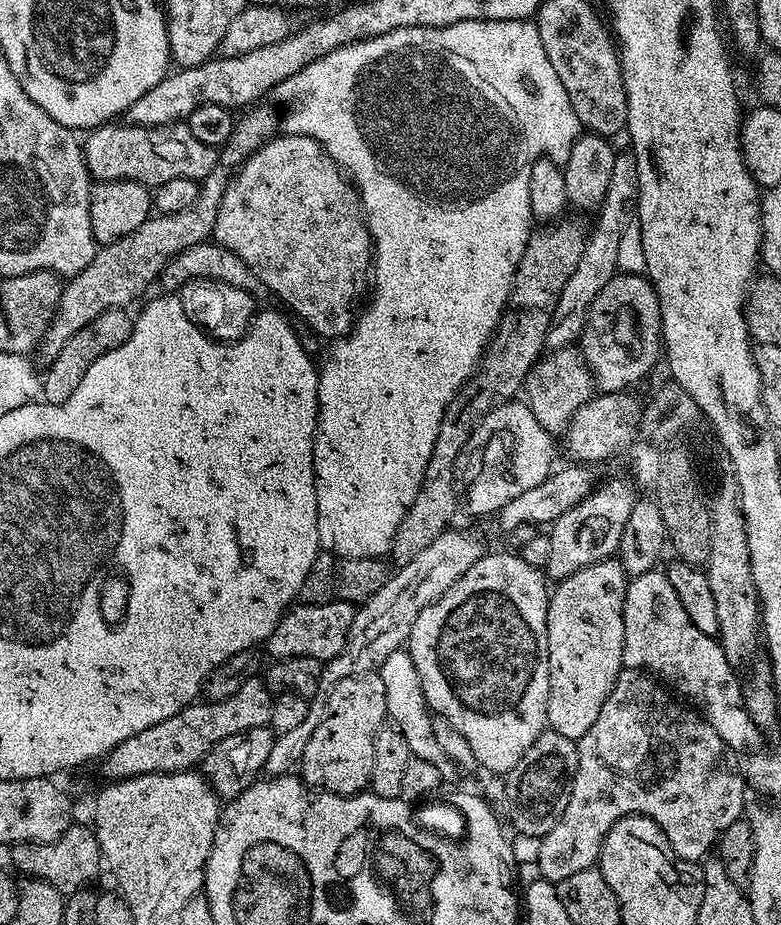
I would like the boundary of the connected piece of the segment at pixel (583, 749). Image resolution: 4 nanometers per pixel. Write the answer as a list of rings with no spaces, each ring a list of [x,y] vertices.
[[[624,668],[618,674],[618,678],[602,706],[602,714],[598,714],[598,718],[594,721],[594,726],[590,726],[590,730],[586,730],[586,734],[576,745],[578,750],[578,770],[572,783],[570,798],[566,802],[566,810],[562,810],[558,822],[554,822],[552,829],[540,837],[540,849],[538,850],[536,866],[541,877],[558,885],[566,878],[570,878],[570,874],[578,874],[578,870],[586,870],[593,867],[599,861],[600,847],[610,830],[610,826],[614,826],[614,822],[618,822],[623,816],[649,816],[666,834],[666,838],[672,847],[671,853],[676,857],[677,861],[697,860],[697,862],[700,862],[711,853],[708,852],[711,848],[713,851],[717,847],[720,835],[731,824],[745,815],[746,799],[744,800],[744,792],[746,793],[746,777],[741,765],[739,763],[736,765],[737,757],[732,749],[726,746],[726,742],[722,742],[722,738],[718,738],[717,732],[714,731],[714,726],[707,724],[699,711],[685,706],[679,699],[676,699],[677,701],[672,700],[671,695],[673,696],[673,693],[667,687],[661,686],[649,673],[639,668]]]

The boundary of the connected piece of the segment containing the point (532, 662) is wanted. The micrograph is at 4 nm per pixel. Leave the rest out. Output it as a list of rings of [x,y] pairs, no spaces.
[[[496,552],[485,554],[481,560],[474,562],[458,582],[432,604],[426,606],[414,622],[406,643],[406,650],[414,658],[414,666],[418,666],[418,678],[422,678],[422,694],[426,694],[426,702],[433,713],[442,715],[466,742],[470,742],[470,750],[474,750],[474,758],[477,765],[488,774],[506,774],[530,750],[534,738],[542,734],[548,728],[548,715],[546,714],[546,702],[550,690],[550,662],[548,661],[548,635],[546,634],[546,614],[548,613],[548,598],[550,595],[549,585],[546,583],[546,576],[541,569],[530,566],[520,557],[519,554],[512,556],[508,552]]]

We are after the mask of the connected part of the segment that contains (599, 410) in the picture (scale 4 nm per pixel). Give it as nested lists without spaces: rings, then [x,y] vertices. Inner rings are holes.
[[[628,390],[596,394],[576,411],[562,436],[573,461],[604,460],[614,452],[624,452],[633,447],[641,422],[642,404],[632,400],[632,395]]]

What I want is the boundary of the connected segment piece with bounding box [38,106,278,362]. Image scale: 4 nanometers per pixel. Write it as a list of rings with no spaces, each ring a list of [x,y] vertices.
[[[264,106],[249,107],[241,115],[245,116],[241,120],[239,117],[233,123],[230,138],[219,149],[216,169],[203,180],[198,198],[194,198],[194,206],[190,206],[190,210],[181,210],[178,214],[166,214],[165,216],[153,215],[146,222],[142,222],[142,226],[138,226],[138,230],[130,230],[130,234],[126,234],[109,244],[97,247],[90,266],[86,266],[86,270],[82,270],[76,276],[71,277],[61,287],[60,301],[56,307],[56,313],[46,330],[46,334],[40,340],[38,356],[41,356],[44,362],[50,362],[54,358],[58,358],[58,354],[62,354],[62,346],[66,346],[66,342],[70,342],[70,338],[74,338],[74,334],[78,334],[78,330],[82,330],[82,326],[94,322],[94,318],[98,318],[98,314],[102,314],[111,308],[127,309],[131,300],[138,299],[151,284],[155,285],[157,283],[164,264],[171,256],[177,256],[179,252],[195,244],[203,244],[212,236],[214,222],[218,220],[218,206],[222,206],[222,194],[226,194],[226,186],[230,179],[228,168],[232,168],[231,170],[239,169],[240,165],[249,156],[253,156],[265,142],[277,135],[278,116],[275,116],[270,109],[260,107]]]

